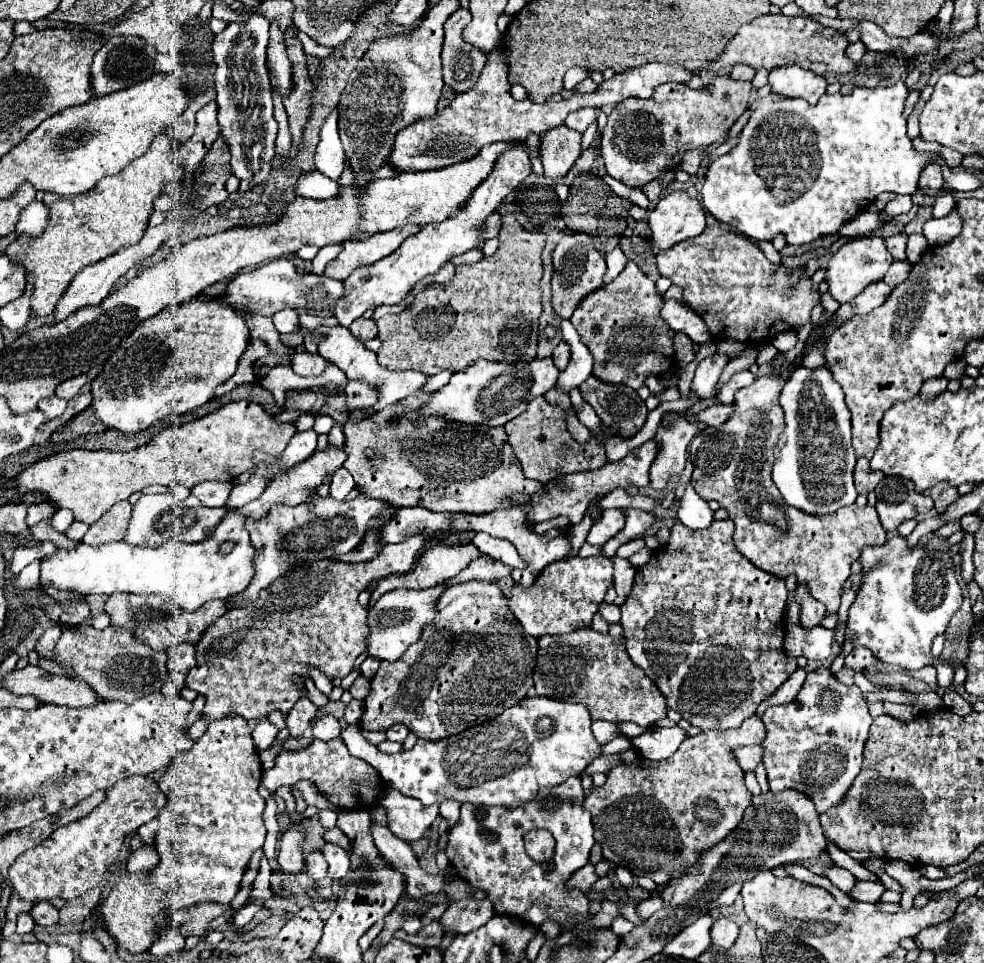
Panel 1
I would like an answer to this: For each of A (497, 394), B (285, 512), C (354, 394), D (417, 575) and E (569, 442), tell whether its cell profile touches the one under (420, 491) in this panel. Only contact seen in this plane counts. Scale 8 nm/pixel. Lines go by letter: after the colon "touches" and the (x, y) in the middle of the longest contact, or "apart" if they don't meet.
A: touches (461, 423)
B: touches (379, 498)
C: touches (357, 409)
D: apart
E: touches (516, 459)

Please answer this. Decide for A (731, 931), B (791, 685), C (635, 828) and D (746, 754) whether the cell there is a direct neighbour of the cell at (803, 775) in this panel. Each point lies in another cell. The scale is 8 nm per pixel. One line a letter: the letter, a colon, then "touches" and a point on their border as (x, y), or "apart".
A: apart
B: touches (786, 702)
C: touches (764, 729)
D: touches (762, 752)

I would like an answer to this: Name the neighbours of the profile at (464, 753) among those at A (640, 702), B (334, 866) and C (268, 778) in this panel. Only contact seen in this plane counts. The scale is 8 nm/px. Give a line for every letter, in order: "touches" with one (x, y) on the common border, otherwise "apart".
A: touches (569, 702)
B: apart
C: touches (365, 762)

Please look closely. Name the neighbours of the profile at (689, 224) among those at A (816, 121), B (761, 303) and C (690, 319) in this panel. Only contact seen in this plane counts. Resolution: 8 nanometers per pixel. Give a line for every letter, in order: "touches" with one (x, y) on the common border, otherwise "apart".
A: touches (702, 206)
B: touches (681, 241)
C: apart

